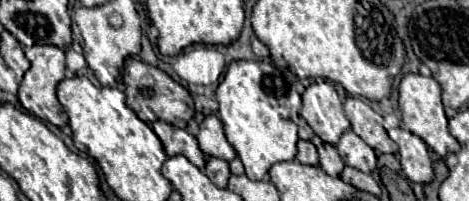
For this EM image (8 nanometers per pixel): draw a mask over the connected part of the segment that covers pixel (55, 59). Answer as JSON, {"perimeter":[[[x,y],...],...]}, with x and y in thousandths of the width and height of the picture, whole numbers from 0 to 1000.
{"perimeter":[[[66,229],[66,239],[53,239],[53,279],[66,308],[66,338],[53,358],[53,378],[41,418],[36,488],[41,488],[45,527],[92,607],[104,607],[122,637],[143,627],[147,587],[143,587],[139,547],[126,527],[126,498],[117,478],[122,418],[139,388],[139,259],[122,229]]]}

